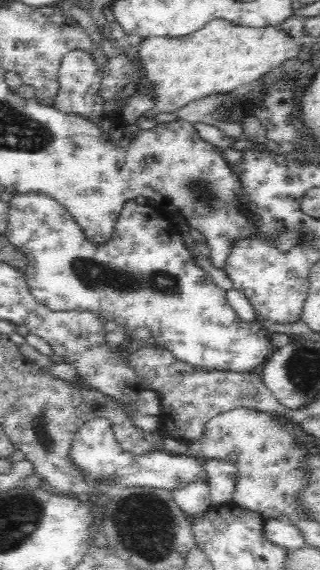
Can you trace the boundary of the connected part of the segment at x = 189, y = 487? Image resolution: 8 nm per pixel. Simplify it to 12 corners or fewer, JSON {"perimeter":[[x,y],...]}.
{"perimeter":[[195,479],[172,490],[186,515],[211,508],[207,483]]}

